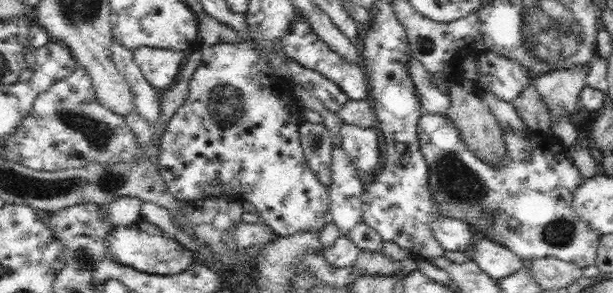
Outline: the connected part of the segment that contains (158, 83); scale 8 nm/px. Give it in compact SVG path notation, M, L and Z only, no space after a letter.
M140 46L133 51L133 58L153 88L168 90L178 79L176 75L184 59L184 52Z

